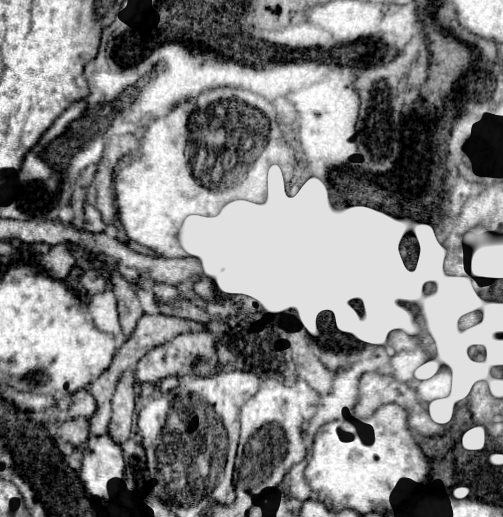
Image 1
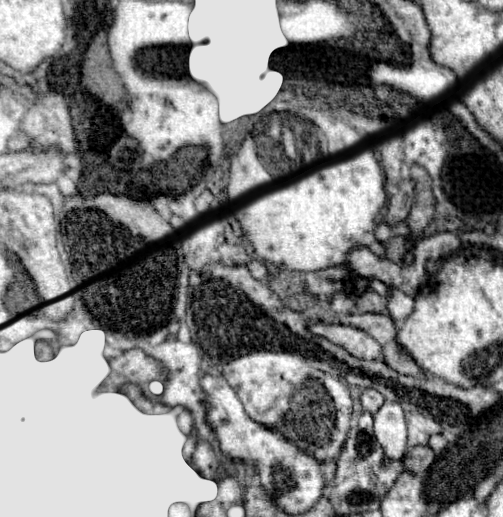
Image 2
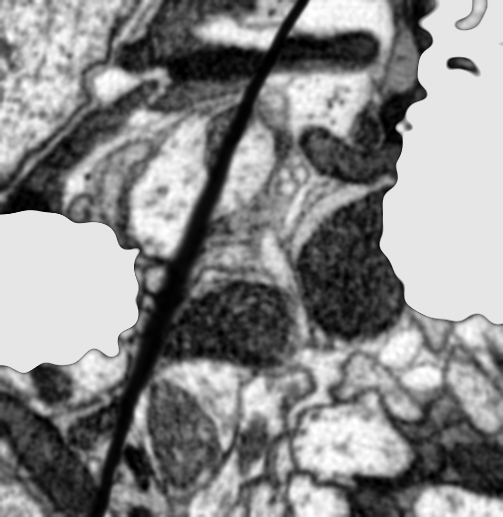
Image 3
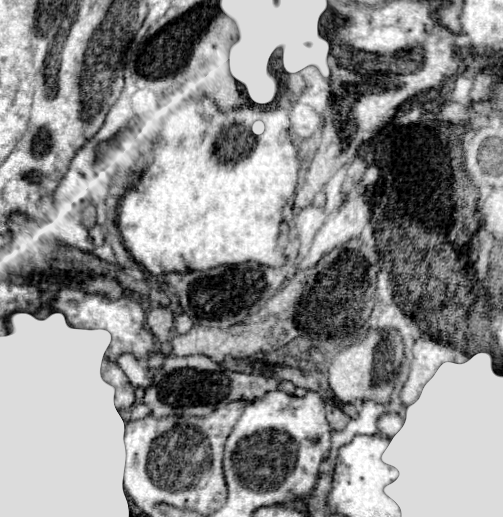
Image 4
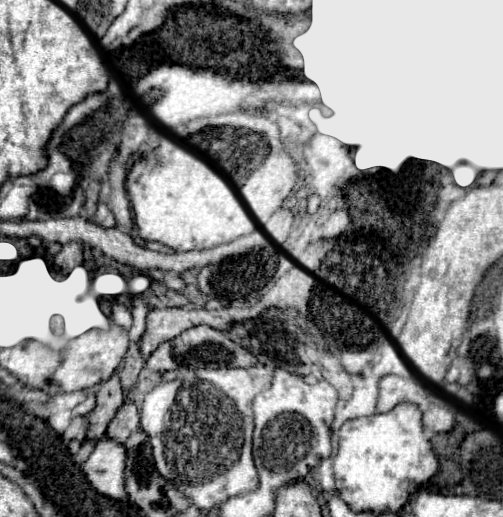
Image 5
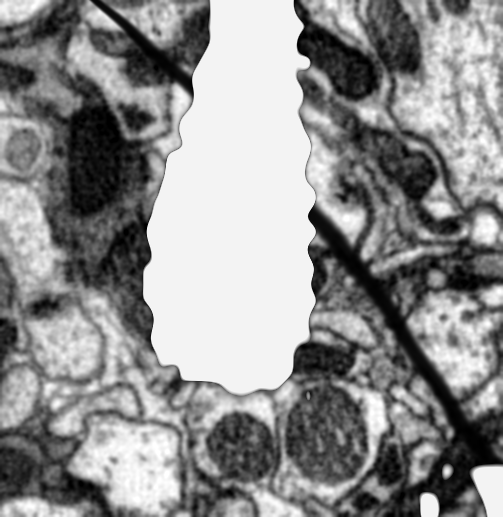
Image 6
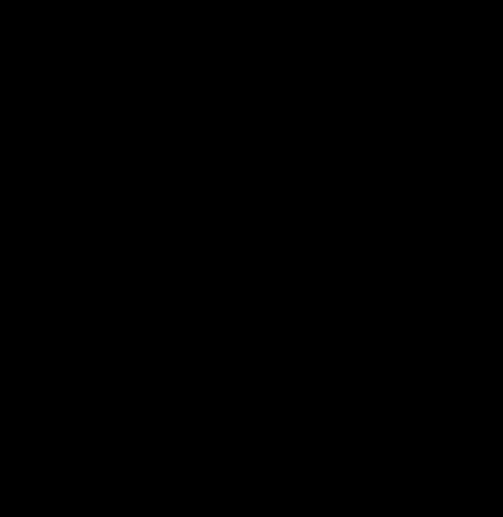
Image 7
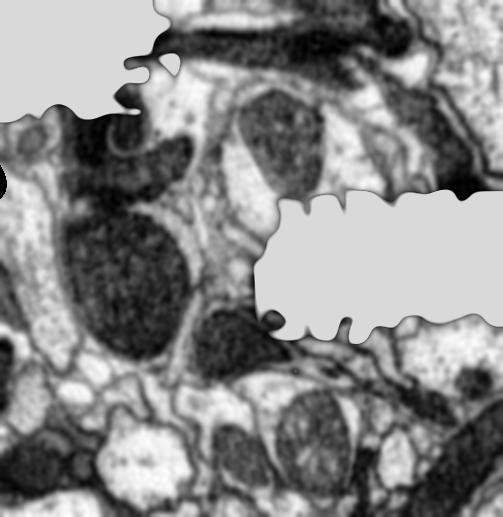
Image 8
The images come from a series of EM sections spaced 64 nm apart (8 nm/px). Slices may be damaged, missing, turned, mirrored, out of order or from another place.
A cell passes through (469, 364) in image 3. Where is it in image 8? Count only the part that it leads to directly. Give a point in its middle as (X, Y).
(28, 413)

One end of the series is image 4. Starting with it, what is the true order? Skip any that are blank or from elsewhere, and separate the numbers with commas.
4, 6, 5, 1, 8, 3, 2

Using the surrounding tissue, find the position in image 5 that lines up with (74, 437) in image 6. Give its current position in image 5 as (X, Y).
(437, 436)

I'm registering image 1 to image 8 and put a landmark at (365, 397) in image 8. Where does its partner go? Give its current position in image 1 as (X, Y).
(140, 395)

